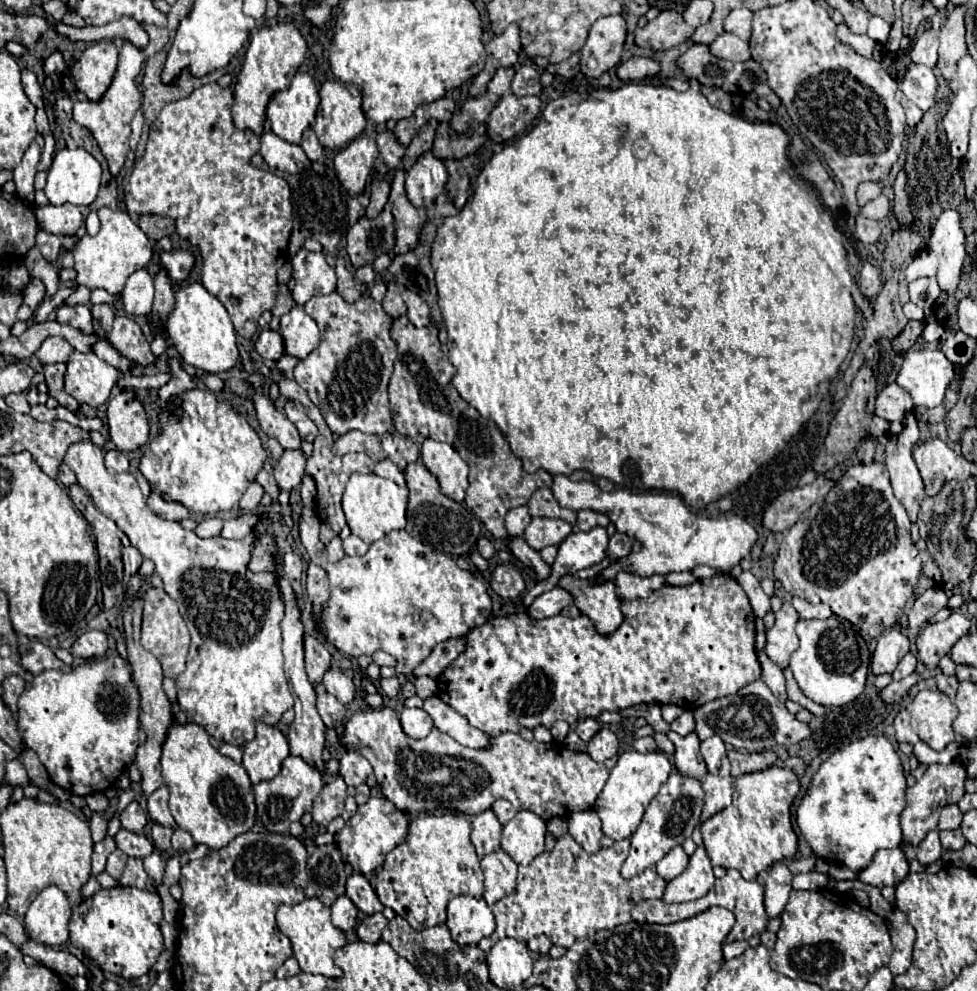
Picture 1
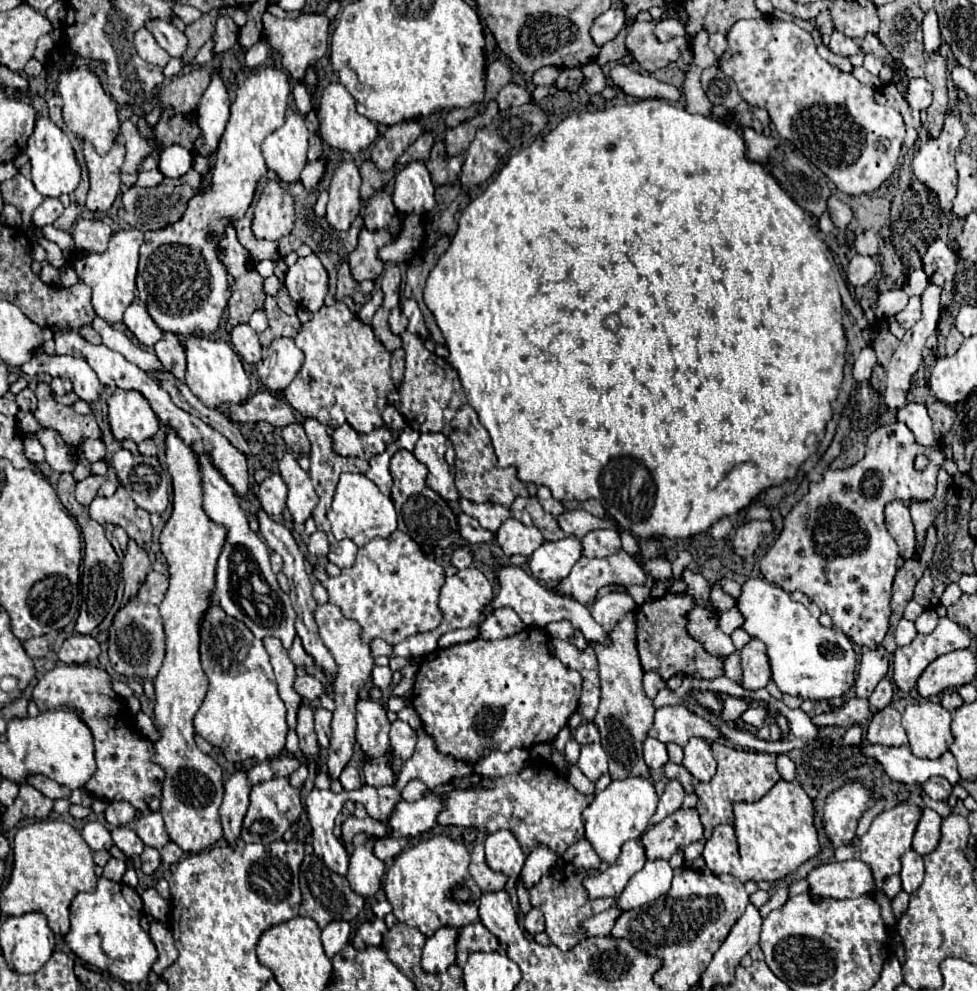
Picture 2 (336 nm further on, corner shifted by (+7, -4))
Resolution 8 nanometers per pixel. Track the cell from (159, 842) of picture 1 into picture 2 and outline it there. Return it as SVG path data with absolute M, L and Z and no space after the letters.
M147 846L143 850L143 854L141 854L141 870L143 870L143 874L153 874L159 868L159 864L161 864L159 852L155 848Z

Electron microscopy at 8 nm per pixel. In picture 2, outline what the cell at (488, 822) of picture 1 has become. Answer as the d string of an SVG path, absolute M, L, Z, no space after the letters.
M475 844L475 848L471 850L471 866L469 872L473 876L473 880L477 882L477 886L483 892L497 892L505 888L507 876L505 874L497 874L493 872L487 862L485 862L485 854L483 854L483 844Z

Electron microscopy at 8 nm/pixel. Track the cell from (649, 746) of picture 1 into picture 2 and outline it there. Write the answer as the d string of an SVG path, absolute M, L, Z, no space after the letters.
M647 738L643 744L643 754L645 754L645 762L649 768L661 768L665 766L667 758L667 746L663 742L659 742L657 738Z

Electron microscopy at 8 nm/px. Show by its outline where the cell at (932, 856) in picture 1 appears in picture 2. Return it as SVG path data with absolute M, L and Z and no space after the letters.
M909 850L901 856L901 888L911 894L913 890L917 890L917 886L921 886L923 882L923 858L915 852Z

